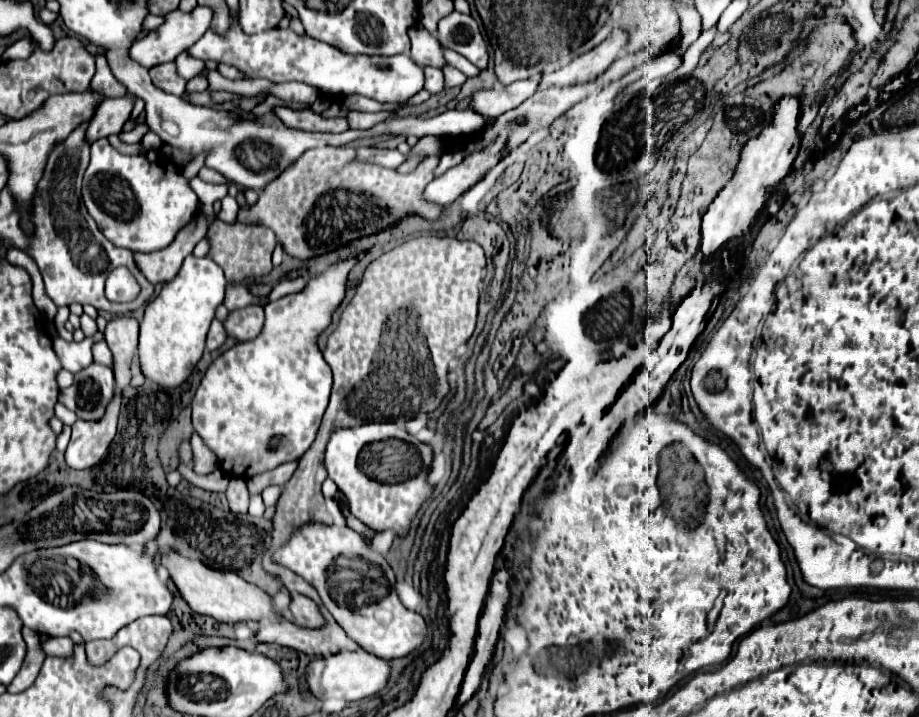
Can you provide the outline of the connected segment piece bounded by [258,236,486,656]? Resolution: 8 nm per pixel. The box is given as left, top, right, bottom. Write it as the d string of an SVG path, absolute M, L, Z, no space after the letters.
M446 236L412 238L382 254L366 268L354 298L344 308L340 324L324 350L324 360L334 372L328 410L314 444L300 458L296 474L282 490L278 510L274 514L272 546L264 552L264 568L276 574L288 590L296 590L312 598L324 616L324 626L302 628L292 622L278 622L262 626L258 630L258 642L274 642L310 656L358 650L358 644L352 642L326 612L316 588L312 588L302 576L296 576L294 572L288 572L288 568L276 564L272 556L304 524L320 522L332 526L334 522L320 492L320 486L328 476L324 468L324 448L332 430L368 422L410 420L418 410L422 410L424 400L428 412L440 406L440 400L450 392L446 380L450 362L454 360L458 346L468 342L476 326L478 286L482 282L484 268L484 250L476 242Z

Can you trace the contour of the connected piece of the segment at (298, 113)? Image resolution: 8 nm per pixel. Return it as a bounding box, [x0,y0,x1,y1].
[272,106,348,132]

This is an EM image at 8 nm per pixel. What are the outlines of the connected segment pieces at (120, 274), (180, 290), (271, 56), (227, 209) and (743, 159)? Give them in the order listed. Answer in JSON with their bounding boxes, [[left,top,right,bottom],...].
[[106,268,140,302],[138,254,226,388],[188,14,424,102],[220,196,238,224],[702,96,800,260]]

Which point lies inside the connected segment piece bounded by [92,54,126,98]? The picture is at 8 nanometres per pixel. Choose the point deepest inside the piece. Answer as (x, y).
(103, 81)

